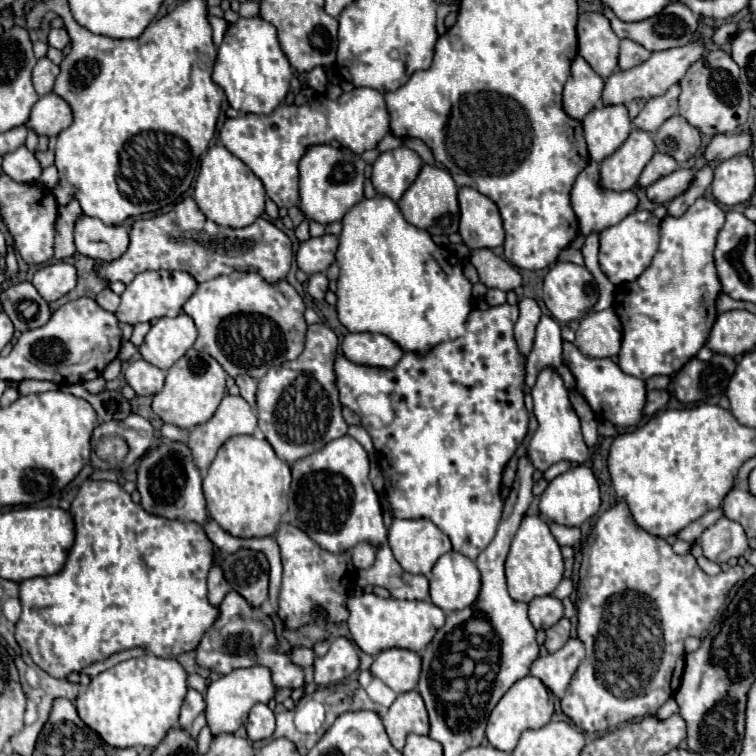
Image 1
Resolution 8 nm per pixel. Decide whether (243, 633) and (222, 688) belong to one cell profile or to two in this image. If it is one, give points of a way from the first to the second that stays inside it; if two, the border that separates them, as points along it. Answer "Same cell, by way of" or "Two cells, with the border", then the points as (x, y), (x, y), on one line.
Two cells, with the border (221, 677), (240, 668), (261, 666), (268, 668), (275, 687)

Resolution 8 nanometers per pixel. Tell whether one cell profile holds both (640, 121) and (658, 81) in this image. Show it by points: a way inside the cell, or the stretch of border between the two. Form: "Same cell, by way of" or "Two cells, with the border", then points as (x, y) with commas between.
Two cells, with the border (643, 102), (654, 96), (661, 96), (670, 86), (679, 83)

